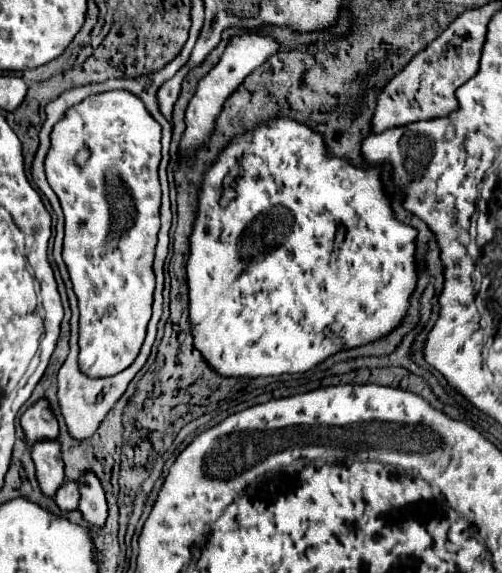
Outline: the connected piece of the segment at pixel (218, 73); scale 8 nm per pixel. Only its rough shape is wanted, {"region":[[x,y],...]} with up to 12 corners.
{"region":[[271,36],[231,38],[199,82],[179,152],[207,142],[223,102],[279,44]]}

